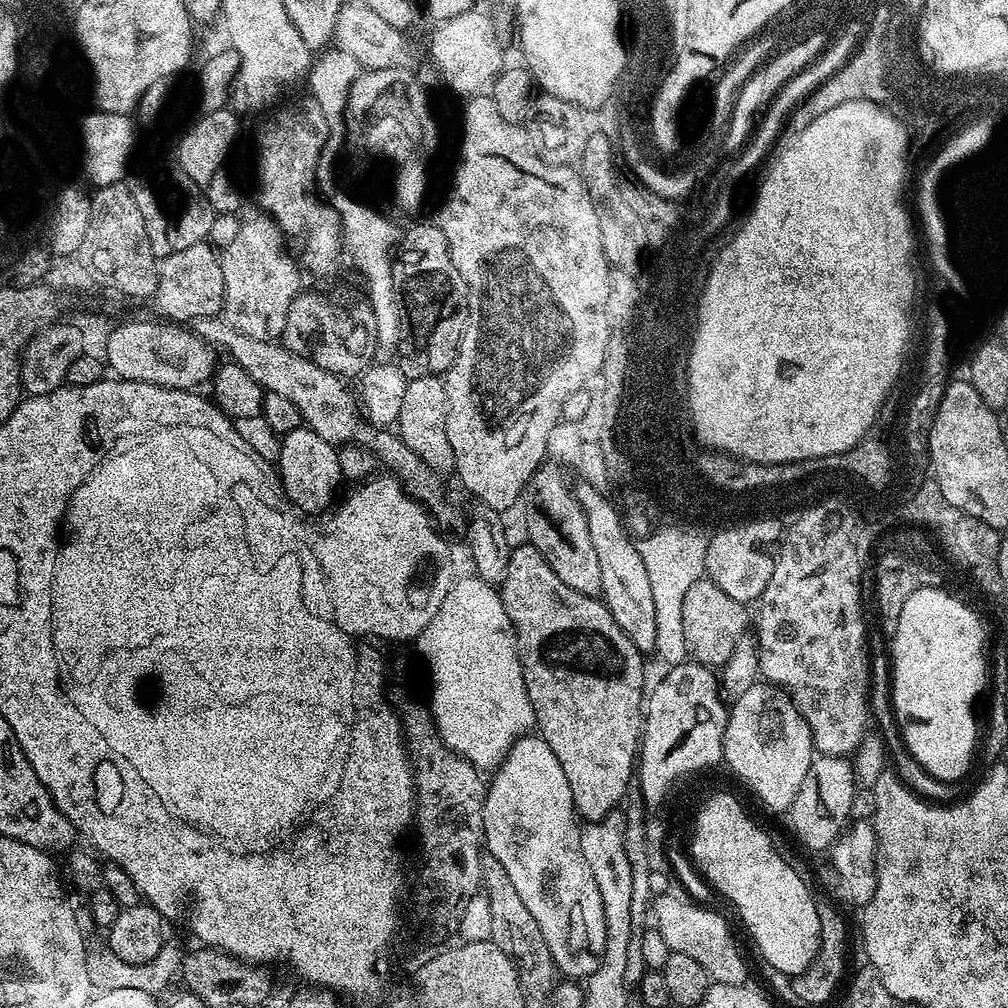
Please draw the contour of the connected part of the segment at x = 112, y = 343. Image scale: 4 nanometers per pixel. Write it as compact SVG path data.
M129 319L127 322L117 323L116 329L108 336L108 352L106 351L106 364L112 368L117 377L122 380L141 380L151 384L160 384L163 388L183 388L185 390L199 389L199 384L204 384L213 379L218 367L217 349L196 335L191 327L181 326L176 322L163 322L155 324L152 320Z

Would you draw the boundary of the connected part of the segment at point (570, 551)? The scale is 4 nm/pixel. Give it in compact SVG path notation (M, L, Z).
M546 462L539 469L536 487L538 486L540 490L538 498L545 516L535 518L530 540L543 554L548 565L558 574L562 582L578 590L579 593L596 596L601 593L602 584L598 556L594 550L593 540L589 537L589 526L580 501L571 490L569 492L562 481L554 478L563 472L563 467L556 462Z

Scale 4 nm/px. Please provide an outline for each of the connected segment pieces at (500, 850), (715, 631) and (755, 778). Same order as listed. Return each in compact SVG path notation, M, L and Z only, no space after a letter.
M521 736L512 743L508 757L500 763L500 767L491 773L484 798L482 840L487 853L502 862L506 875L517 888L526 910L530 910L534 922L538 922L538 930L542 930L542 938L546 938L546 946L550 946L557 973L575 982L589 978L600 969L600 957L604 955L604 947L608 941L602 893L598 890L594 874L590 874L590 866L582 854L581 831L570 782L566 782L562 762L554 758L554 750L550 750L543 736Z
M701 578L694 582L682 605L683 637L688 656L697 664L723 666L727 663L738 640L749 631L748 611L745 605L730 598L730 594L726 594L726 590L712 579Z
M755 682L744 694L731 701L728 709L728 721L726 722L726 730L724 731L724 754L723 763L732 767L732 772L740 780L745 780L750 787L756 791L756 796L768 808L780 814L787 813L788 807L794 802L794 794L798 794L798 786L802 786L802 778L806 778L806 770L810 770L814 759L814 745L812 742L812 731L806 722L806 718L800 713L800 707L797 706L795 699L785 689L767 682Z

